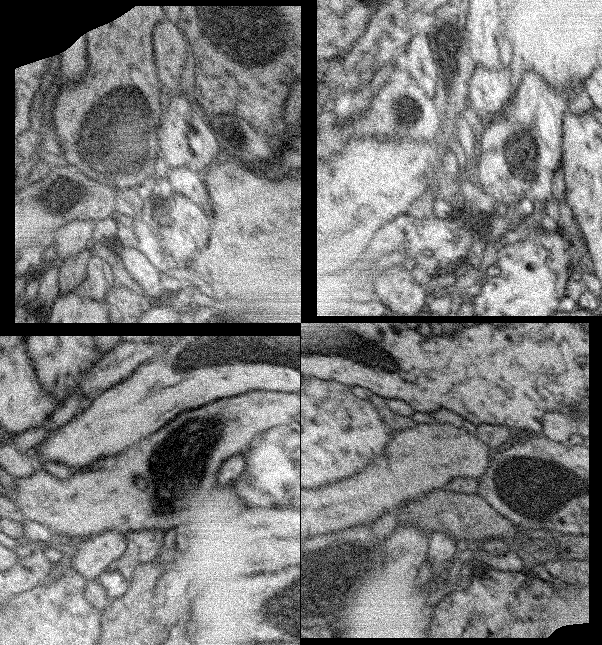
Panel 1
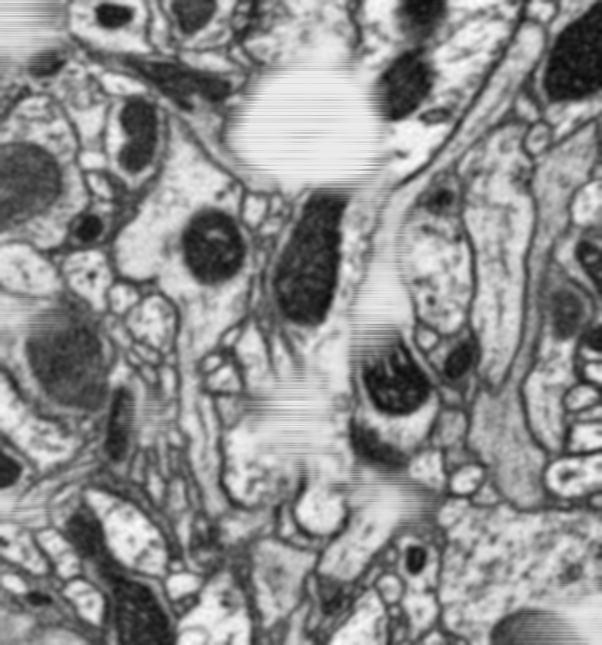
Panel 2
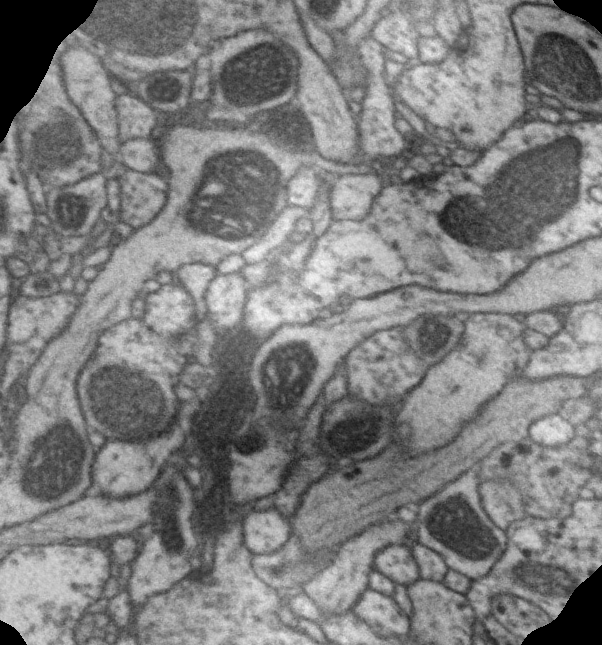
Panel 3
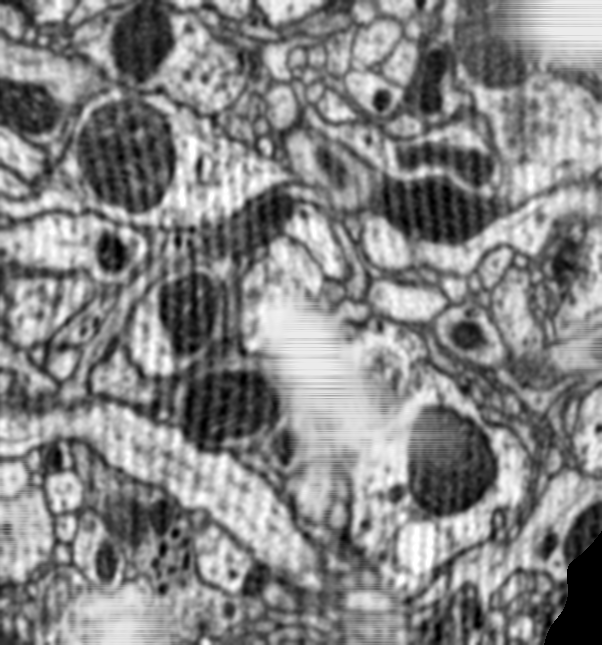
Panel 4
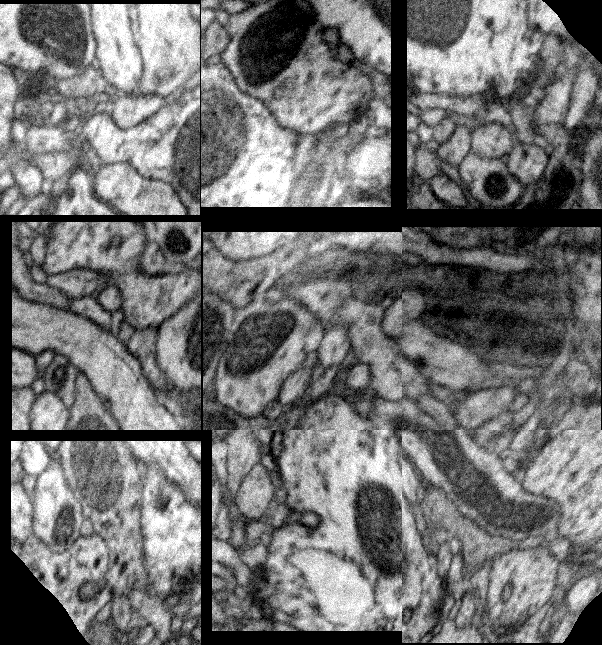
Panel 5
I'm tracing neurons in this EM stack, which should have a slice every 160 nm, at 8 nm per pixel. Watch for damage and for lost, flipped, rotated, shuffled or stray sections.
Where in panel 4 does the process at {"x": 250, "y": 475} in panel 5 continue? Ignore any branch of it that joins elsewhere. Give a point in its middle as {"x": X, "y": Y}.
{"x": 311, "y": 489}

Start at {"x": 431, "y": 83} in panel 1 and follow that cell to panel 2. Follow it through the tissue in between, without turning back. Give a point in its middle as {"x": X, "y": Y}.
{"x": 111, "y": 83}

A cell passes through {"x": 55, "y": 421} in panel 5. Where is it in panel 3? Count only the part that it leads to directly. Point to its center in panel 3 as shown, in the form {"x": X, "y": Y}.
{"x": 395, "y": 560}

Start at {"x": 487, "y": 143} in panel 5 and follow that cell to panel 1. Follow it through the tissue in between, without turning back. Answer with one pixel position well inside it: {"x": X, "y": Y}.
{"x": 170, "y": 47}

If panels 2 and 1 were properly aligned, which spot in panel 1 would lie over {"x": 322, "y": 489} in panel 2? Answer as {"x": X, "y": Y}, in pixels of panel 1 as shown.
{"x": 59, "y": 451}

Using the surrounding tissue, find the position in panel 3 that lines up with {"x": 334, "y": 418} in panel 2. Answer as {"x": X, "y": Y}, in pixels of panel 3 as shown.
{"x": 209, "y": 388}

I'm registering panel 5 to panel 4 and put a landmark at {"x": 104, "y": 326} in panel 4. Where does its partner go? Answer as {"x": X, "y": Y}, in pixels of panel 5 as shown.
{"x": 144, "y": 280}

